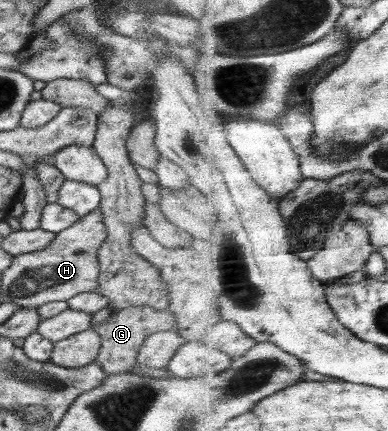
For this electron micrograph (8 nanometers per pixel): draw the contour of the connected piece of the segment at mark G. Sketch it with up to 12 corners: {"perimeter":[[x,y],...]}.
{"perimeter":[[170,309],[112,310],[96,328],[96,362],[131,372],[146,337],[175,328]]}

